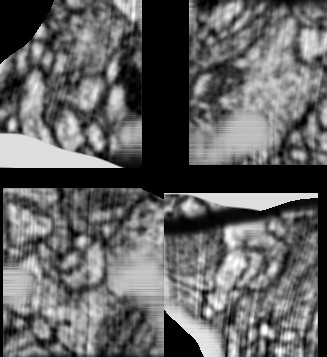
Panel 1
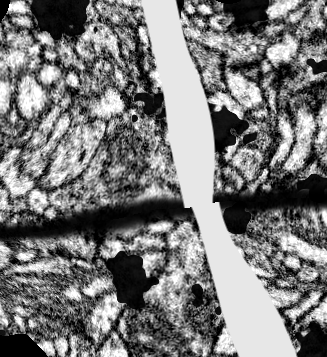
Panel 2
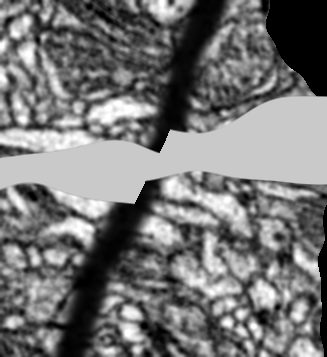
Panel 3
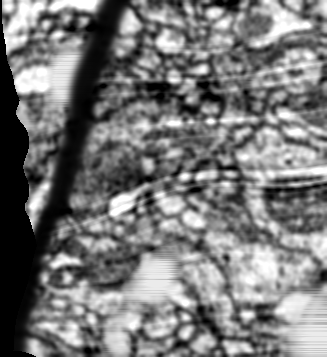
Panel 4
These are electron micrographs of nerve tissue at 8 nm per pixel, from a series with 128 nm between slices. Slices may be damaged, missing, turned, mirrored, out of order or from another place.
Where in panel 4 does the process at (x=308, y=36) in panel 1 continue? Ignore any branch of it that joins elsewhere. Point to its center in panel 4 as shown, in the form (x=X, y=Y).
(x=180, y=294)

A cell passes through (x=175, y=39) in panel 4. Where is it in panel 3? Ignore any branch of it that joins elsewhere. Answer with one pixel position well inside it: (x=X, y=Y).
(x=170, y=4)

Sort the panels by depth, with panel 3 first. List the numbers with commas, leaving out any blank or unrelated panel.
3, 2, 4, 1

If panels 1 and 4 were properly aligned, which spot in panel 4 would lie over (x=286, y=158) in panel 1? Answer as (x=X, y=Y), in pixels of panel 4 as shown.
(x=105, y=332)

